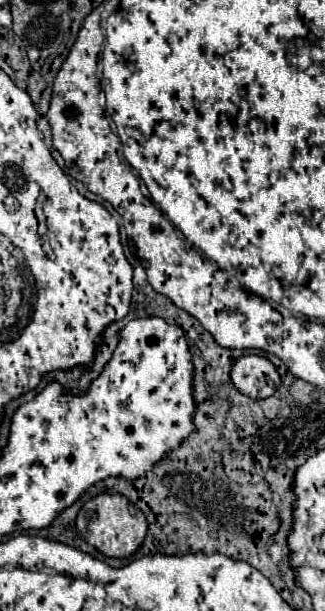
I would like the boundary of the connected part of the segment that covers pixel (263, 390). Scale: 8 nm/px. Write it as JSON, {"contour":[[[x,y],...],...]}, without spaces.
{"contour":[[[243,355],[233,363],[231,381],[239,393],[253,399],[265,399],[275,393],[279,373],[267,357]]]}

